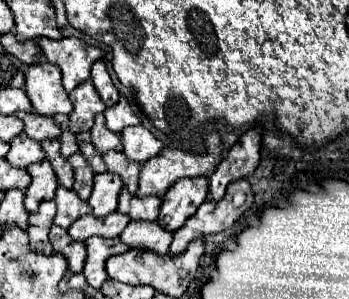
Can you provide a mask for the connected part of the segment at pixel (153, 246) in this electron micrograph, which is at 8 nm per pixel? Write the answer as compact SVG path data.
M130 221L120 239L128 247L144 247L166 255L172 243L172 231L164 229L158 221Z

